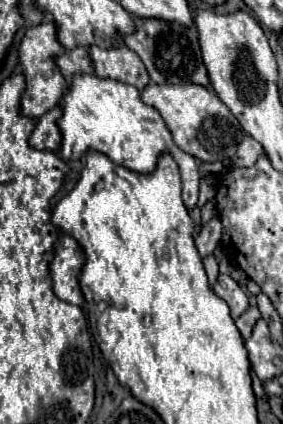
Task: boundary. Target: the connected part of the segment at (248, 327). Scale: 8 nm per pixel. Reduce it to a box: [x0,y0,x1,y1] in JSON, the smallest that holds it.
[235,306,261,340]

